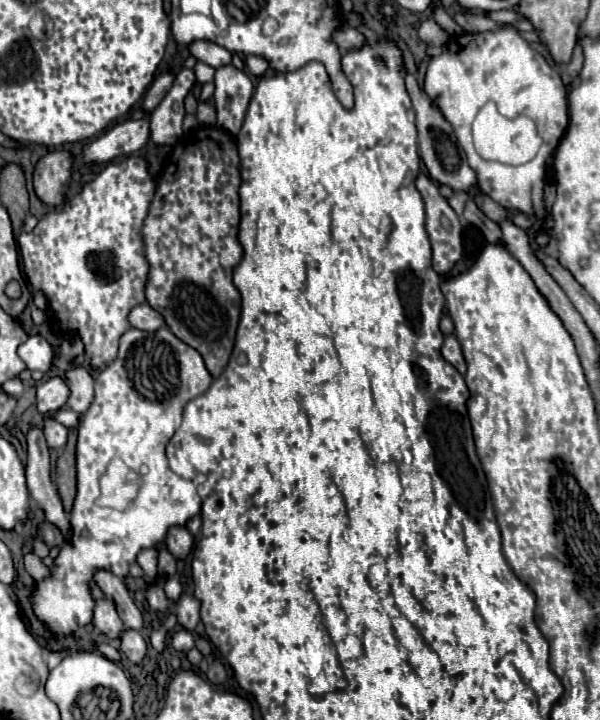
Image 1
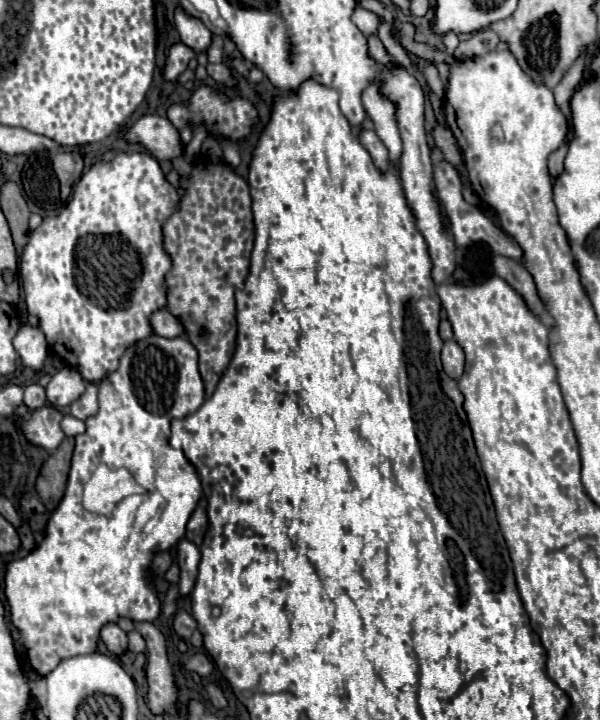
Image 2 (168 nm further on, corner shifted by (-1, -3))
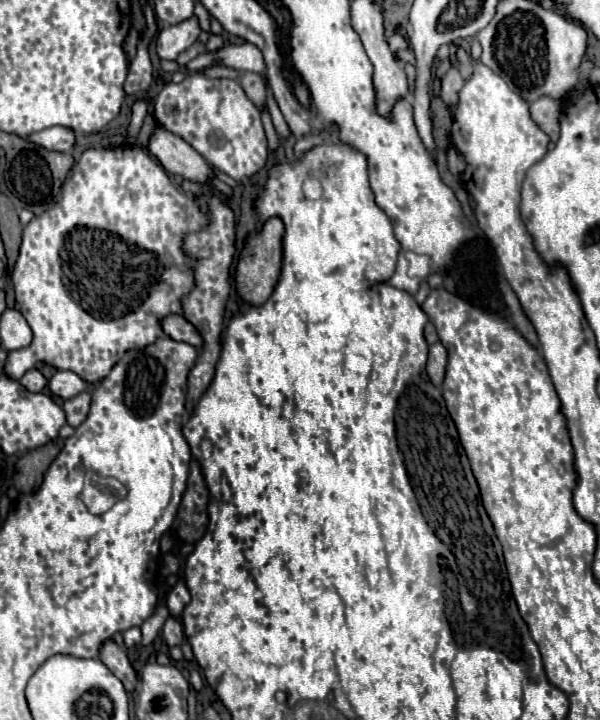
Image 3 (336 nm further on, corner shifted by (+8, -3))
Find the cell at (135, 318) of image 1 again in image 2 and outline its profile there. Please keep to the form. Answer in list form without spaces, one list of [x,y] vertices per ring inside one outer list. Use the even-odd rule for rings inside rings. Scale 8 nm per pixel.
[[[166,308],[158,310],[152,314],[152,328],[156,334],[166,336],[166,338],[176,338],[176,336],[186,336],[184,326],[180,324],[180,320],[176,320],[176,316],[172,316]]]

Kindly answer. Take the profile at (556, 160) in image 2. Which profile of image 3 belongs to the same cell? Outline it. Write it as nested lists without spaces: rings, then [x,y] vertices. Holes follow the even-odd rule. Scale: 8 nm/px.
[[[541,96],[531,104],[531,118],[543,128],[543,132],[549,134],[551,142],[559,140],[559,102],[551,96]]]

